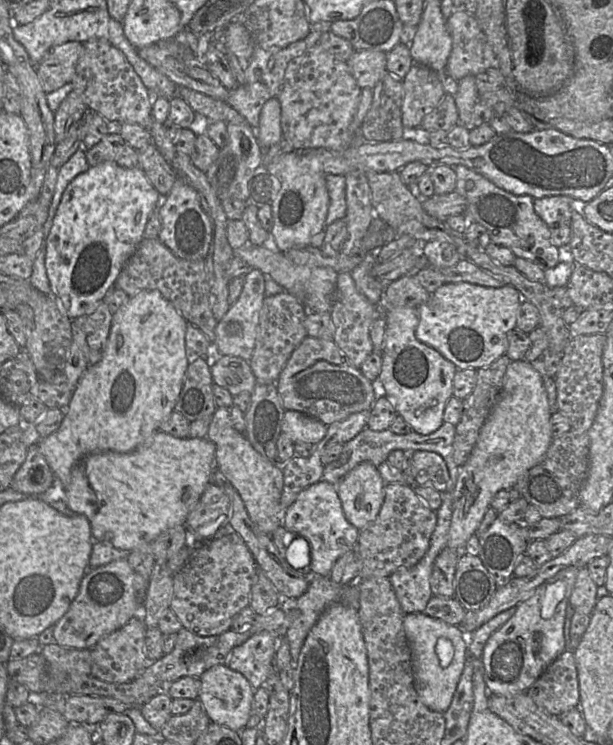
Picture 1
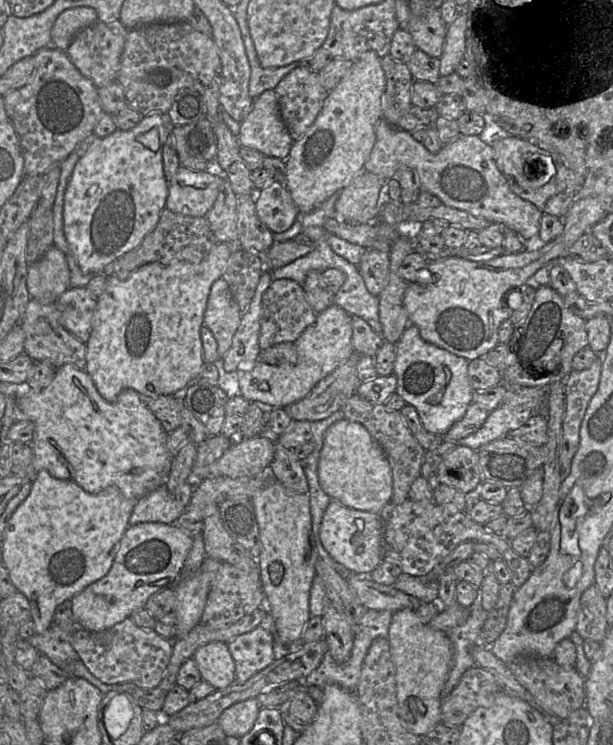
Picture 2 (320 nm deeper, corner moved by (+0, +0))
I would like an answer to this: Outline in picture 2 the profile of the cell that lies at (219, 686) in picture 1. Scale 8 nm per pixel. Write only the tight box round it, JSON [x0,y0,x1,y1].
[193,642,235,690]

